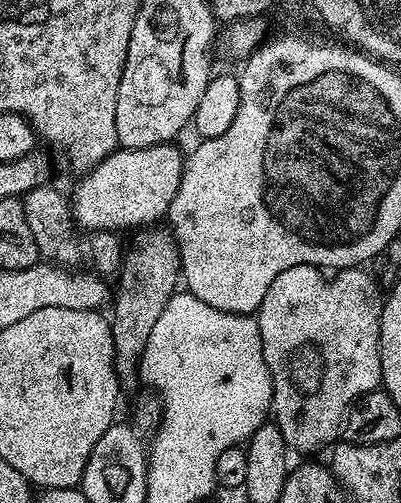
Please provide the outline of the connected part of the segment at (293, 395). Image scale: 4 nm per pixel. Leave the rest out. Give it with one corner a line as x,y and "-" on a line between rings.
295,265
295,269
283,269
275,281
271,281
271,289
267,289
267,297
263,297
261,307
255,313
259,333
261,334
261,344
263,345
263,357
269,366
269,372
273,378
273,405
271,408
272,418
281,431
281,436
286,448
297,451
317,451
320,447
328,448
338,442
343,431
345,413
352,407
354,401
360,395
366,395
378,390
382,386
381,381
381,314
385,308
383,302
383,291
377,288
378,280
365,272
360,266
347,267
338,270
328,279
326,272
320,267
311,265

